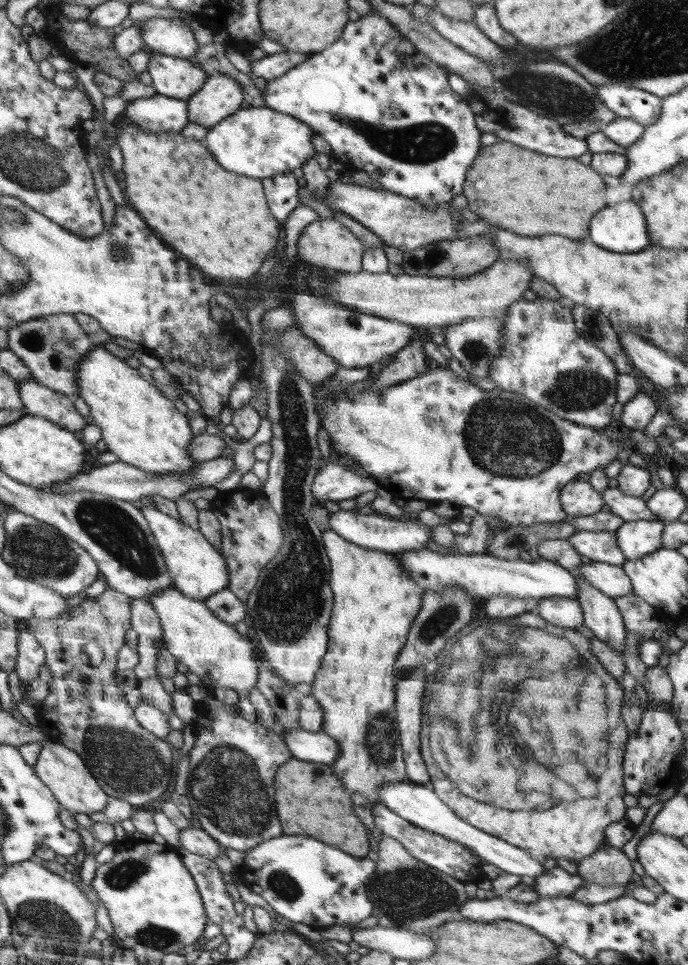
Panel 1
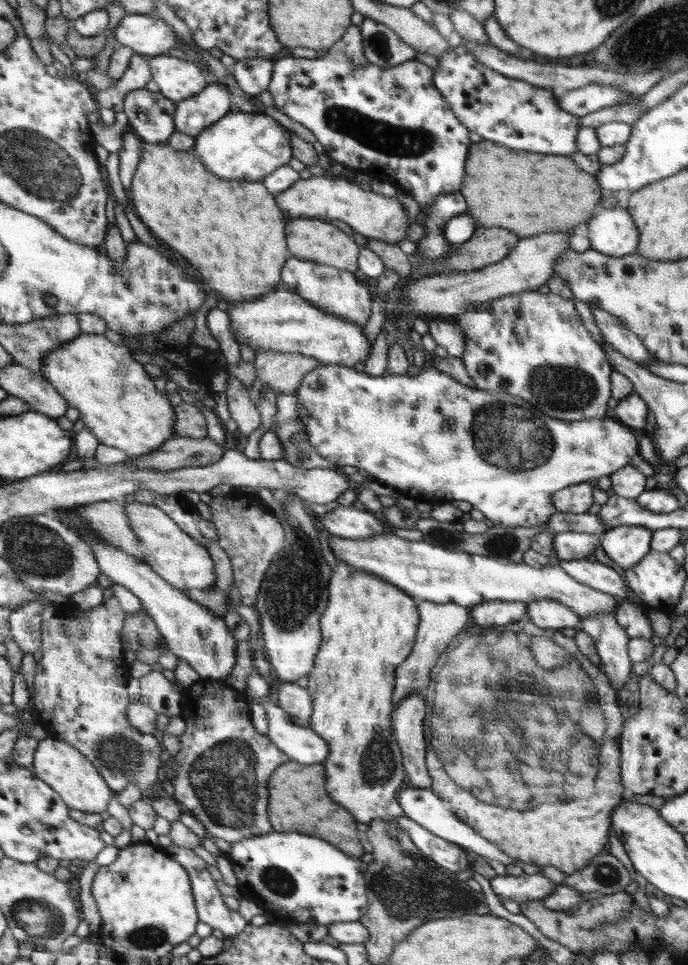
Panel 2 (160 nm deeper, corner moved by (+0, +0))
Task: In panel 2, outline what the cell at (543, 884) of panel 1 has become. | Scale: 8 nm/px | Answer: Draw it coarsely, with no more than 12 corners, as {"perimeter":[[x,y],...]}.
{"perimeter":[[540,872],[496,875],[494,894],[514,902],[540,900],[561,883]]}

